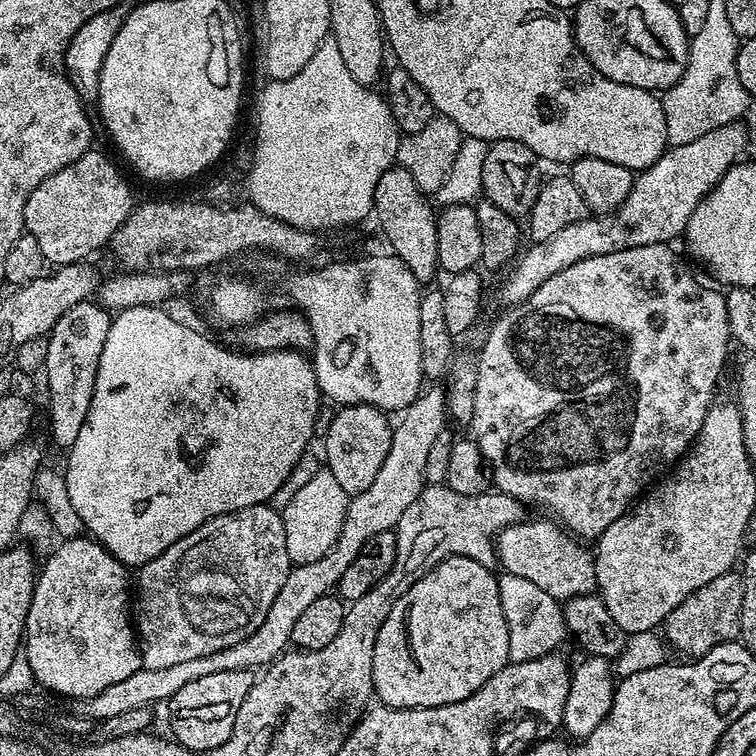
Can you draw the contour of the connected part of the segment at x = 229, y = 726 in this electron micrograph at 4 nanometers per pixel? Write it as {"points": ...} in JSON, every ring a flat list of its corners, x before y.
{"points":[[222,670,218,674,206,674,206,678,197,678,195,682,190,682,178,690,166,701,168,708,168,724,172,727,171,739,184,748,190,749,194,754,206,754,222,742,230,738,230,730,234,730,234,718,238,718,238,710,242,710,242,702,246,702,246,694,250,694,254,676,251,671,242,670]]}

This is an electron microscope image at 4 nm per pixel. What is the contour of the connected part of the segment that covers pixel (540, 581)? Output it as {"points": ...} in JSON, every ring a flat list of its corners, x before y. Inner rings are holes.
{"points":[[525,519,504,528,496,537,496,558,504,572,527,578,550,594,550,598,567,602,576,596,591,596,596,587,596,558,571,532,549,519]]}

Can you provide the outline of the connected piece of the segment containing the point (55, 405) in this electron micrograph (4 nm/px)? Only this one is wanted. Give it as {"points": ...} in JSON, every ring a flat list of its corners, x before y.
{"points":[[89,298,70,306,46,337,48,349,42,372,48,375,48,428,53,442,63,450,72,449,82,431,82,422,86,422,94,398,94,382,98,378,98,358,102,358,102,346,106,346,112,318,113,313]]}

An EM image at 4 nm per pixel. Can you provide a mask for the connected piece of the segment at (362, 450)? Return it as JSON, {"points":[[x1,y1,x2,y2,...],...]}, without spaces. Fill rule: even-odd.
{"points":[[346,404,335,411,328,424,328,433,324,436,322,460,326,471,334,474,342,490,346,490,351,498,370,490,382,462,386,462,386,454,390,454,394,424,379,408,369,404]]}

